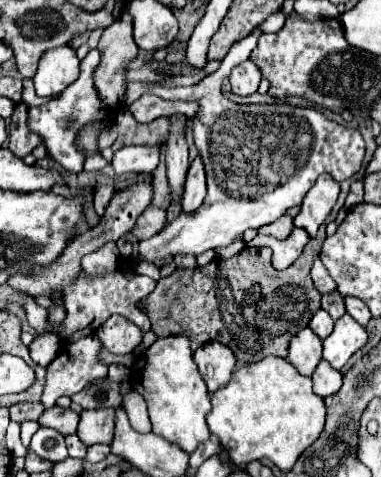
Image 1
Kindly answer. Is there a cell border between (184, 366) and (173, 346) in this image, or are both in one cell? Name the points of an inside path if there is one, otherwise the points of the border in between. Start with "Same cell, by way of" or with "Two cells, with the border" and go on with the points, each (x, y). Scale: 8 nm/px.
Same cell, by way of (181, 354)

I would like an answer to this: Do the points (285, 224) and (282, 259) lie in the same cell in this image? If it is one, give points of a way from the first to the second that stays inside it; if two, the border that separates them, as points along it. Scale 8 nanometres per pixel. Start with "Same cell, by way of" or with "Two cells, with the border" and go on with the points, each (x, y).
Two cells, with the border (259, 234), (272, 236), (276, 239), (282, 240), (287, 239), (292, 234), (292, 231), (295, 228)

